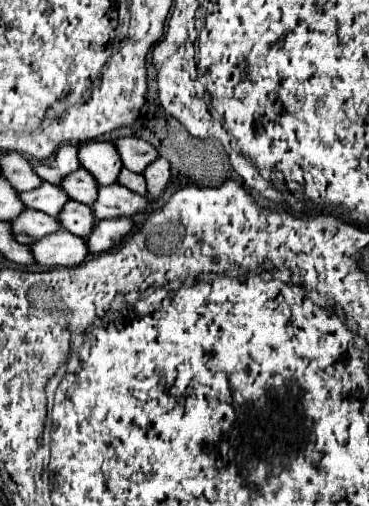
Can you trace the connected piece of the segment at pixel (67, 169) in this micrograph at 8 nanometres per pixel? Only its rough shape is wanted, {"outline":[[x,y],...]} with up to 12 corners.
{"outline":[[63,145],[49,167],[69,175],[79,169],[75,145]]}

